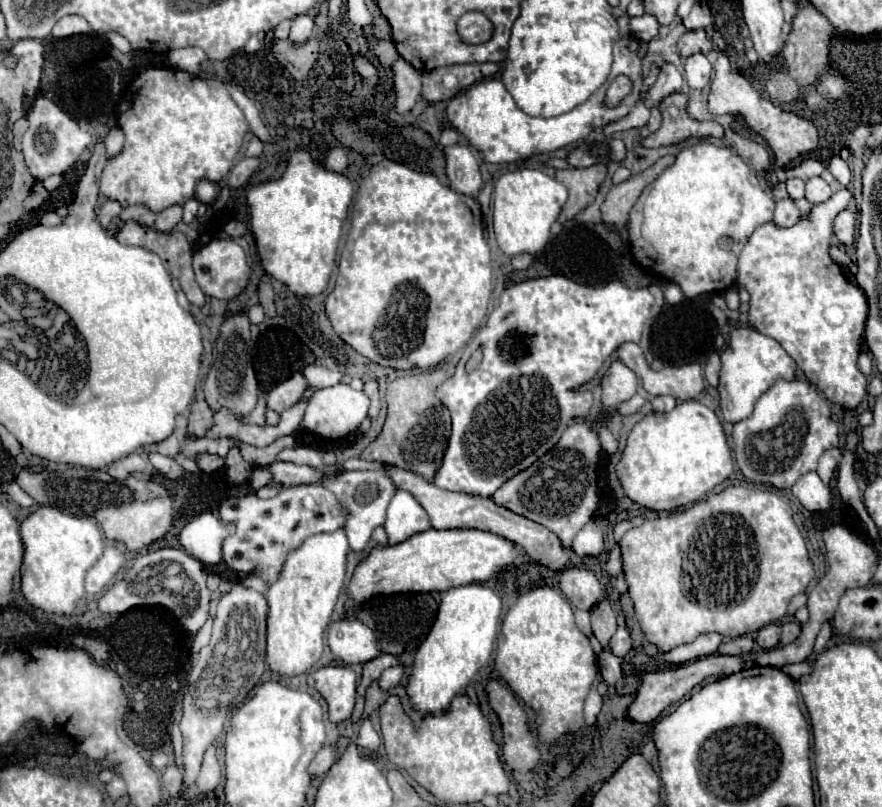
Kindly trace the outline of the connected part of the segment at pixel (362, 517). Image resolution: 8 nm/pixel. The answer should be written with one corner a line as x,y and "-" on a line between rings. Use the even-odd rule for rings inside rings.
364,470
364,472
344,472
332,478
326,478
322,482
328,490
336,494
336,500
340,506
346,510
346,522
344,522
344,532
350,544
350,552
362,552
370,540
370,534
376,526
380,526
386,518
386,506
390,498
396,492
396,486
392,480
380,472
380,470

